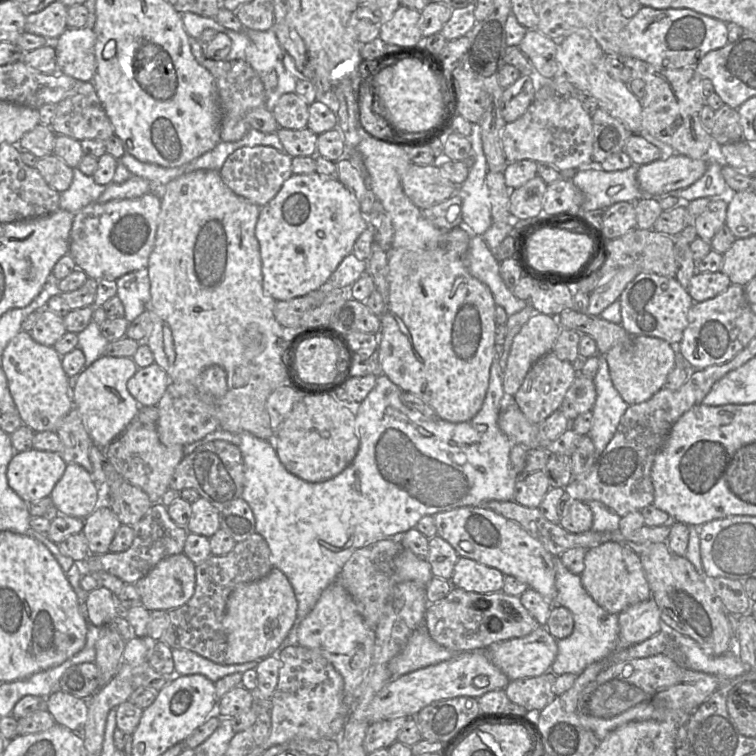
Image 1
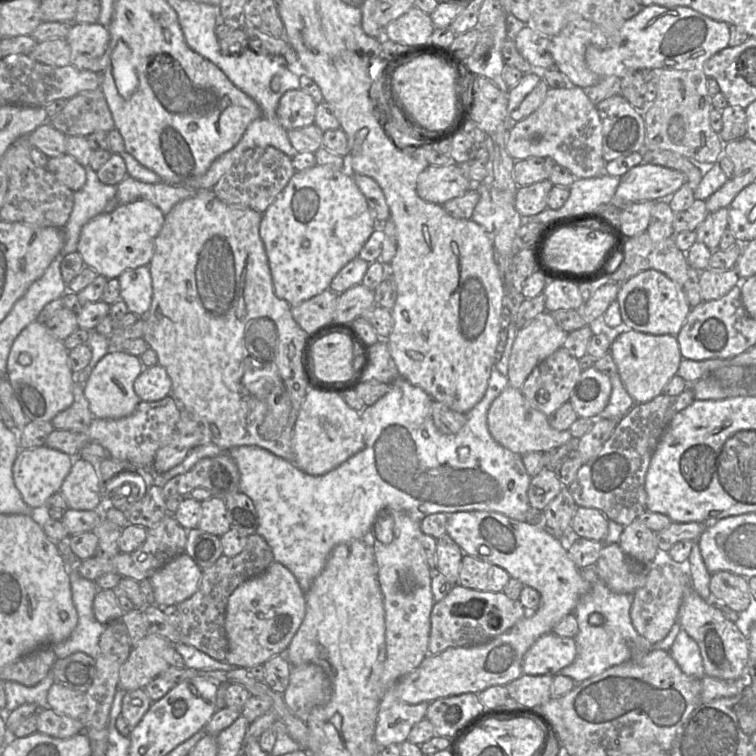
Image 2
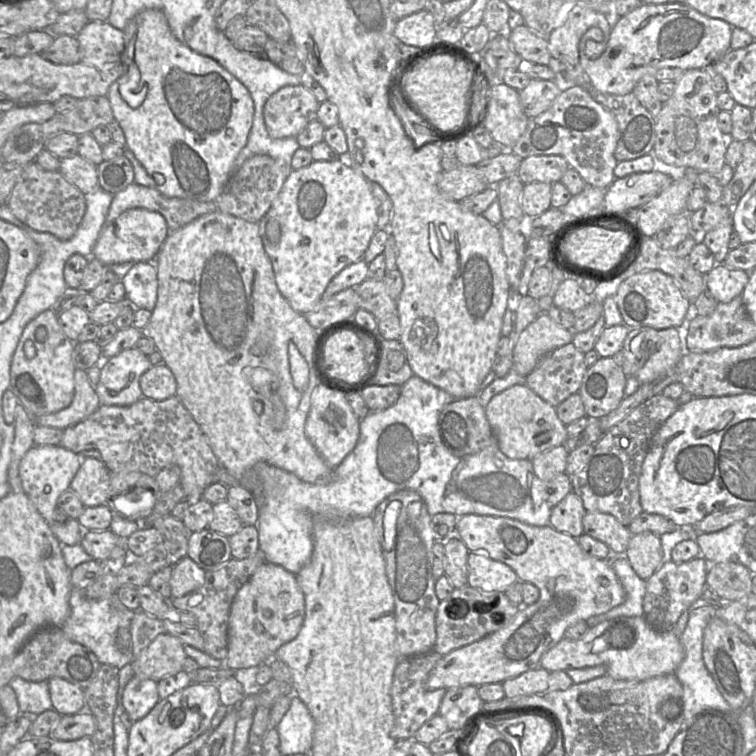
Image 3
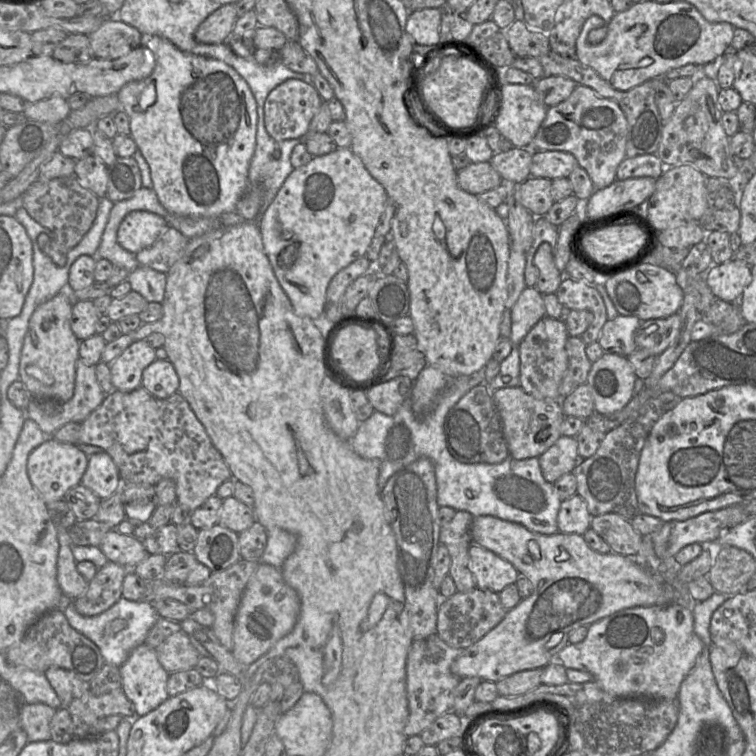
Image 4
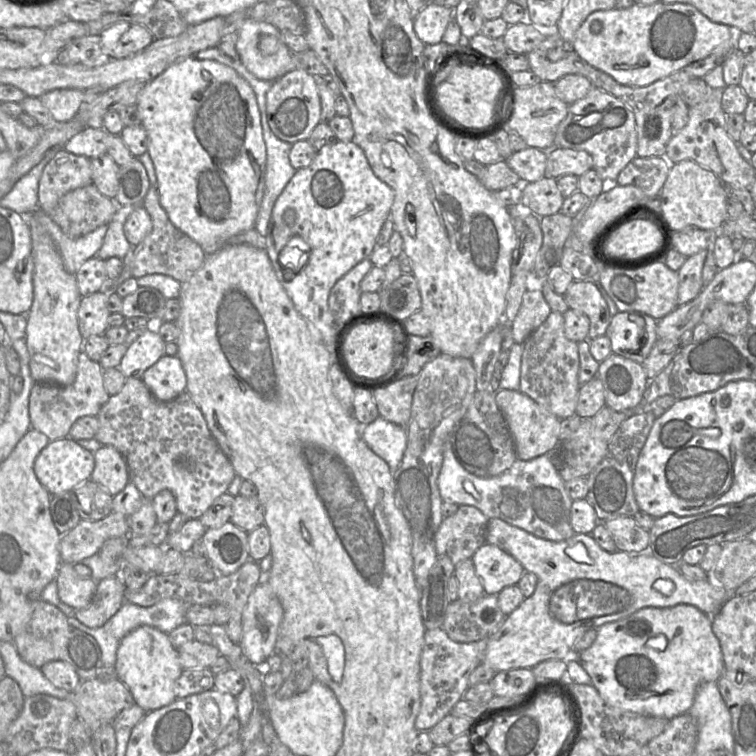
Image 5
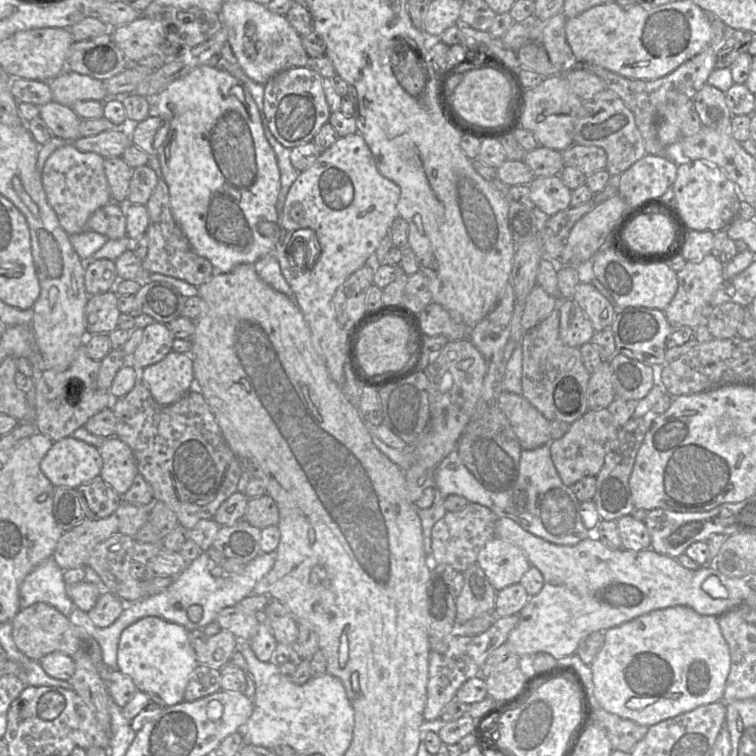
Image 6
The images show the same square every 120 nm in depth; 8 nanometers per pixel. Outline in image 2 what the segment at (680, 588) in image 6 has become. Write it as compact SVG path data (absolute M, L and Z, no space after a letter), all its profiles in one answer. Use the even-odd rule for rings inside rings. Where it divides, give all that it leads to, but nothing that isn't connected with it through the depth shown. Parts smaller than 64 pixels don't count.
M461 511L456 512L453 514L447 514L448 522L446 528L446 534L450 536L462 549L465 555L473 556L479 560L489 562L496 566L499 566L505 569L512 578L519 580L524 586L529 586L537 590L540 594L540 605L535 611L527 611L526 615L518 620L509 630L506 632L477 645L473 646L461 646L461 647L453 647L446 649L445 651L438 653L438 654L430 654L423 659L421 664L413 670L411 673L407 674L397 683L397 696L400 700L408 704L419 704L421 702L433 702L439 698L455 696L463 693L480 693L481 691L487 689L488 687L494 685L506 685L509 682L517 679L520 677L522 672L522 661L524 655L528 651L528 649L532 646L532 644L542 635L552 632L553 627L566 615L571 614L574 612L574 609L579 601L579 599L589 591L590 583L586 581L583 576L581 575L581 569L577 567L577 565L573 562L571 557L567 551L567 544L564 543L559 537L553 534L550 530L542 527L539 524L531 524L524 521L517 521L508 516L498 513L498 512L488 512L488 511Z

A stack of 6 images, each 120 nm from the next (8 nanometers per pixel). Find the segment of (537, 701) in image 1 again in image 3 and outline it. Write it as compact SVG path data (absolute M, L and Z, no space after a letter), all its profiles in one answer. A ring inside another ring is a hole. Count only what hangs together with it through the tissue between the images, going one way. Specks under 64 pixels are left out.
M537 667L503 681L501 684L505 696L514 698L547 691L549 687L549 673L548 670Z

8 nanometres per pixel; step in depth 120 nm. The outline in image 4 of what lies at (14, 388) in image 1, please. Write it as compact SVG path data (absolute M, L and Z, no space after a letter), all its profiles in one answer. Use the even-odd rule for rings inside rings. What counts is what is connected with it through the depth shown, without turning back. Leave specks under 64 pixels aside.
M68 291L61 292L40 304L29 320L21 350L19 379L32 398L66 402L74 394L80 341L73 333L70 324L73 304L71 294ZM43 323L49 323L48 330L43 328Z

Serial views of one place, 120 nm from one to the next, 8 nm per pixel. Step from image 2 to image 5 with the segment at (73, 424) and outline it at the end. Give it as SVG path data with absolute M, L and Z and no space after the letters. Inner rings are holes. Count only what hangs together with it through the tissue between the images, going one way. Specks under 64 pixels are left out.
M81 351L78 357L77 374L74 382L68 386L55 384L35 383L29 397L29 417L31 427L45 434L50 441L68 437L74 422L84 416L96 416L110 395L103 385L103 369L99 362L92 361L85 352Z

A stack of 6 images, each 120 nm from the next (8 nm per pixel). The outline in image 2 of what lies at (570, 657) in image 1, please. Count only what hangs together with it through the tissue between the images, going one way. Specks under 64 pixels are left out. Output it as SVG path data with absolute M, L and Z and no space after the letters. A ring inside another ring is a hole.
M595 565L581 569L581 575L590 583L590 589L579 599L573 612L578 622L578 633L574 637L577 656L572 664L561 669L558 674L572 678L575 683L581 683L613 666L629 661L636 656L643 656L653 649L669 652L681 630L679 622L674 623L663 640L651 643L641 636L632 624L630 609L633 602L633 594L612 592L599 578ZM593 613L604 615L603 624L591 625L589 623L589 617Z

